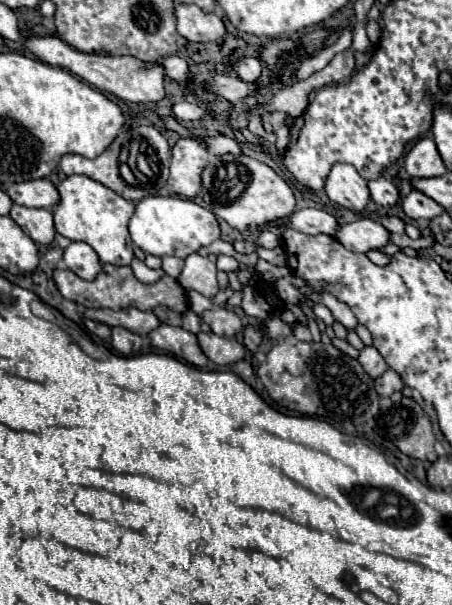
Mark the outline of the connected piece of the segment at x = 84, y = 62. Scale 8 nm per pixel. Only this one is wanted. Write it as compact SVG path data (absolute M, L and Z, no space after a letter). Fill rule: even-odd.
M31 37L25 45L41 61L45 61L49 65L69 69L71 73L79 75L89 85L93 85L93 87L97 87L101 91L109 91L109 93L117 95L123 101L159 103L165 97L165 87L163 87L165 69L163 69L163 65L159 61L141 61L141 59L137 59L133 55L119 55L119 57L99 55L99 53L87 55L87 53L81 53L81 51L69 47L59 37Z

